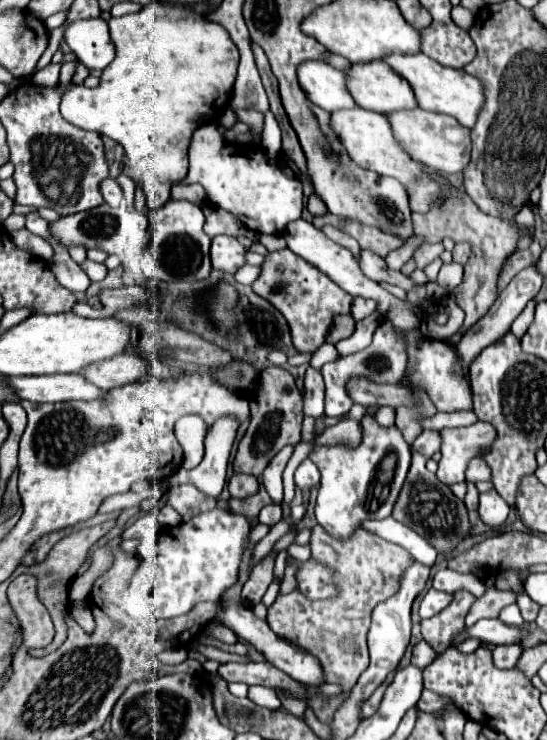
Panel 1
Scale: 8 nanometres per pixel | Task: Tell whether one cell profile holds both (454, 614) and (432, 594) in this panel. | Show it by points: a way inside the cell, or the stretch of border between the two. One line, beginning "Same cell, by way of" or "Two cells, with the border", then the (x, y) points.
Two cells, with the border (422, 619), (434, 617), (435, 615), (438, 615), (441, 611), (443, 611), (443, 609), (446, 609), (453, 602), (454, 594)

